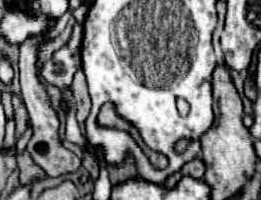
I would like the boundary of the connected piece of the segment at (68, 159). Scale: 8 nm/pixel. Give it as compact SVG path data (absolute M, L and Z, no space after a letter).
M48 16L48 24L46 24L46 30L38 36L28 36L22 44L20 44L20 84L22 84L22 98L24 98L24 104L26 104L26 110L30 114L30 120L32 120L32 126L34 126L34 134L36 138L30 140L30 144L26 146L28 154L32 156L32 160L44 168L44 172L48 176L62 176L62 174L68 174L68 172L76 172L80 168L80 158L74 156L70 150L66 150L60 142L60 136L58 136L58 128L60 128L60 120L58 120L58 112L50 106L50 96L46 92L46 84L40 80L38 76L38 68L36 68L36 60L38 60L38 48L46 42L44 36L56 26L56 18Z

